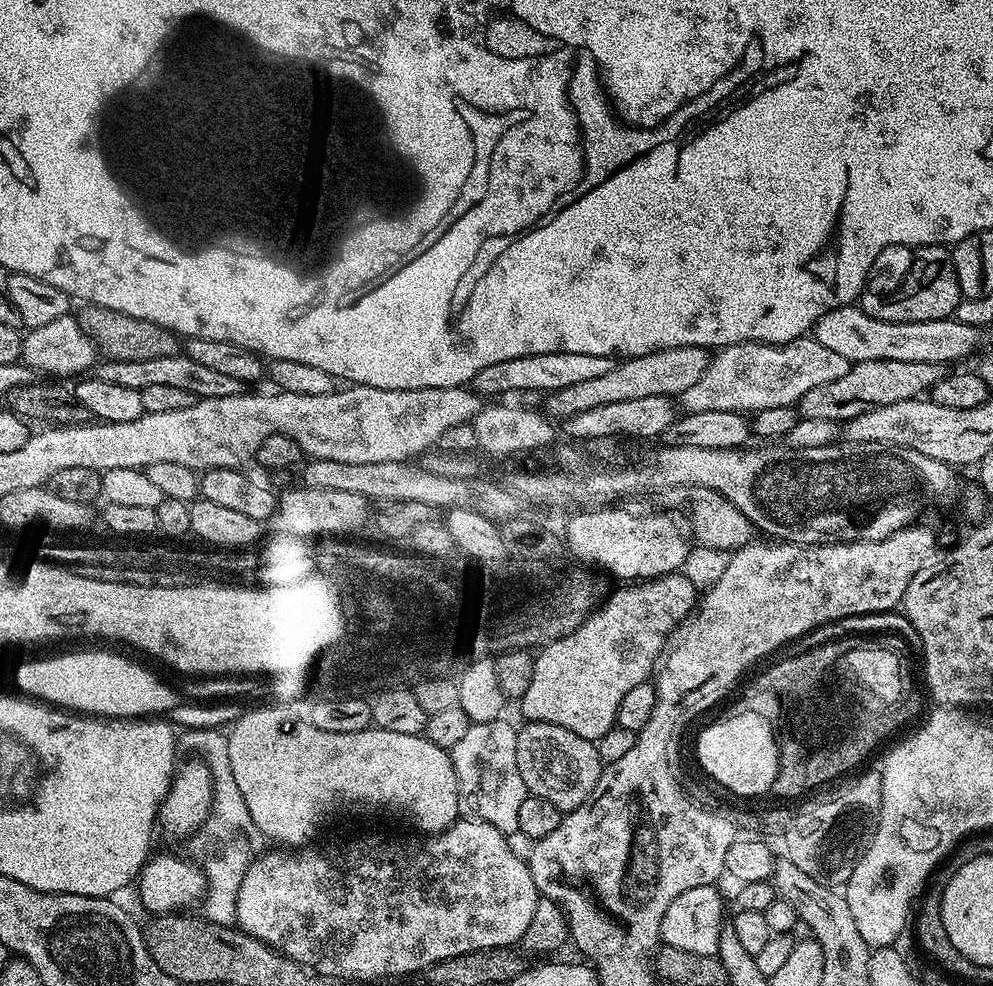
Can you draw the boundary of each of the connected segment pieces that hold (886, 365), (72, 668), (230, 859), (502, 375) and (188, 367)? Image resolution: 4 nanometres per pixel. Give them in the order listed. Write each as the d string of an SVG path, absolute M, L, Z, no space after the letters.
M858 362L843 378L826 382L823 386L814 386L814 390L808 391L800 400L798 412L803 418L822 418L825 422L840 424L878 406L894 406L894 402L923 397L944 375L945 365L930 362Z
M103 650L104 652L62 652L59 653L60 664L56 664L56 688L48 688L48 696L52 696L54 700L64 700L65 704L80 704L84 708L100 708L104 712L145 712L149 711L154 716L162 716L168 714L180 703L180 697L177 692L170 688L164 681L160 680L154 673L142 667L138 662L127 662L123 659L115 657L111 651Z
M206 728L188 730L183 735L183 751L185 748L186 751L192 752L188 754L202 758L212 771L212 810L208 813L207 822L193 832L187 841L187 855L199 864L206 881L202 915L205 920L215 924L232 926L236 924L238 888L242 886L248 867L257 855L256 840L261 839L261 834L256 828L254 818L250 818L250 810L246 810L246 798L242 798L238 782L234 782L225 733L215 728Z
M551 352L550 354L526 354L522 358L510 358L506 362L494 362L494 366L486 366L478 370L478 374L472 379L471 389L479 392L484 398L502 398L507 392L538 392L547 394L566 390L566 386L575 386L577 382L586 382L593 378L599 378L606 374L614 363L611 356L599 356L598 354L570 354L569 352Z
M187 354L170 358L149 358L142 362L118 362L105 359L95 365L94 375L102 382L115 382L117 386L130 386L130 390L139 392L146 386L175 386L177 390L186 390L186 394L194 394L197 400L239 396L246 388L238 378L229 378L226 374L202 366L202 362L194 362L194 358L190 358Z

